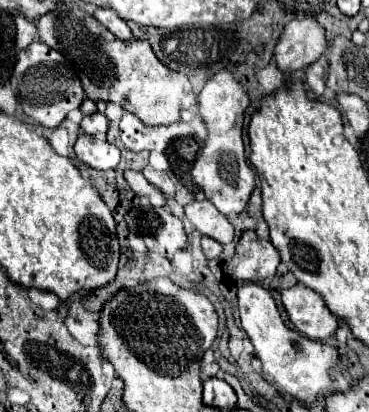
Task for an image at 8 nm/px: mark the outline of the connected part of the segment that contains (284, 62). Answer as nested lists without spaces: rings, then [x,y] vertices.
[[[314,19],[290,21],[274,49],[278,69],[288,75],[320,59],[328,49],[326,29]]]

